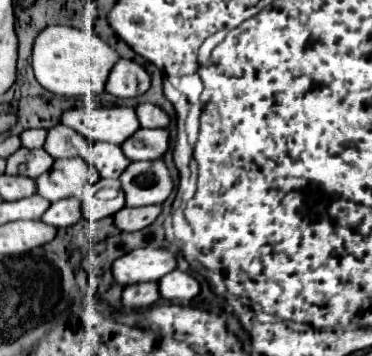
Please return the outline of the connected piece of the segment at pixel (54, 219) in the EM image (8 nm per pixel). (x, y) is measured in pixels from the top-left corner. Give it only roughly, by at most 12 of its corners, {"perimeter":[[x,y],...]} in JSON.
{"perimeter":[[72,198],[50,204],[42,222],[54,228],[82,218],[80,202]]}

